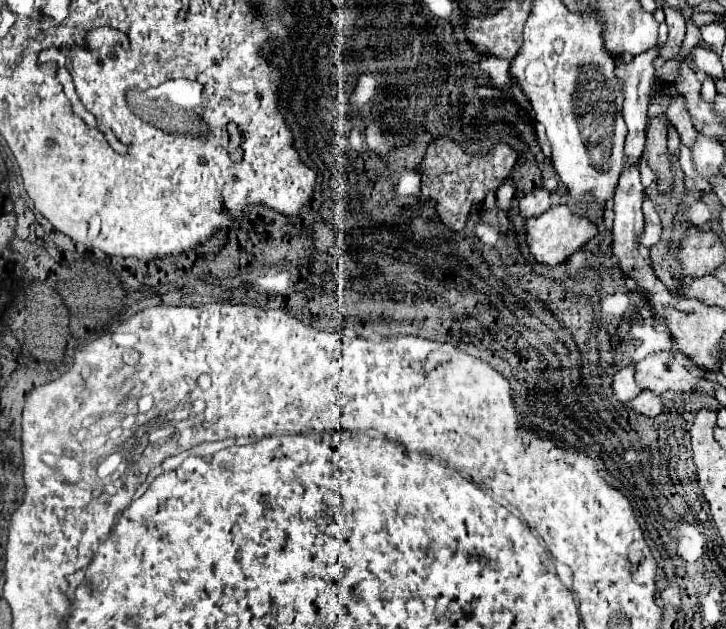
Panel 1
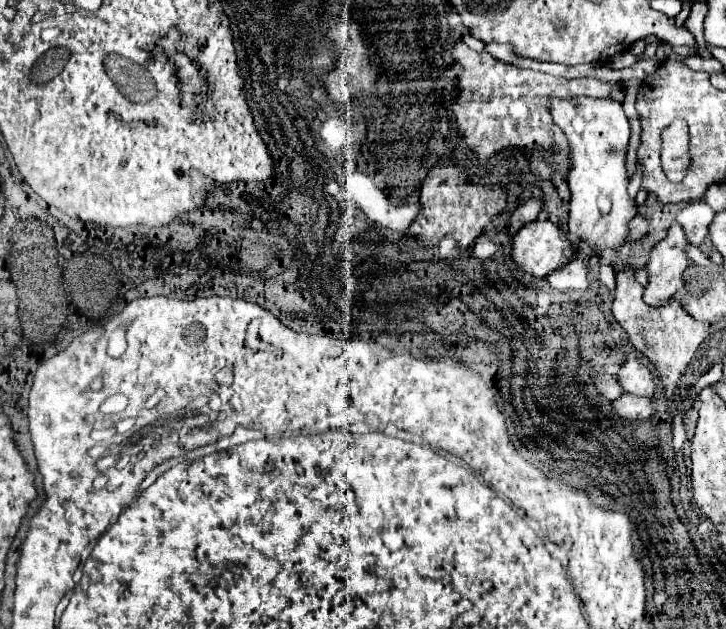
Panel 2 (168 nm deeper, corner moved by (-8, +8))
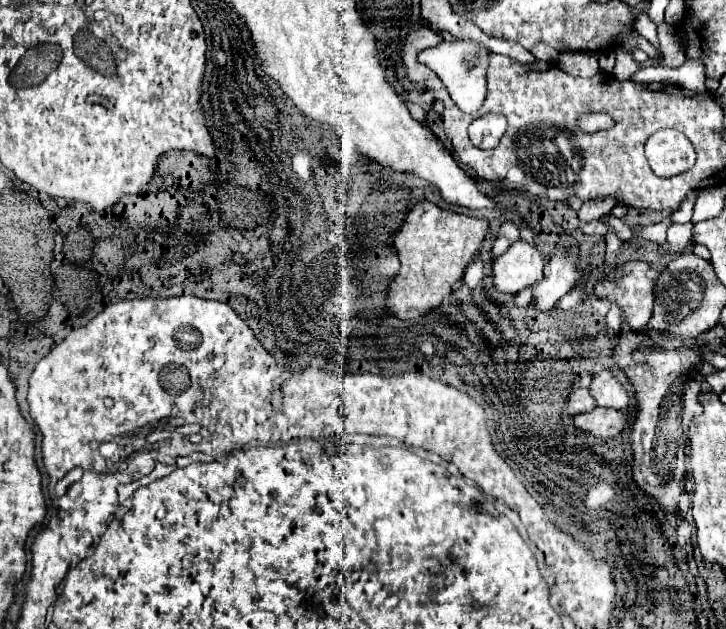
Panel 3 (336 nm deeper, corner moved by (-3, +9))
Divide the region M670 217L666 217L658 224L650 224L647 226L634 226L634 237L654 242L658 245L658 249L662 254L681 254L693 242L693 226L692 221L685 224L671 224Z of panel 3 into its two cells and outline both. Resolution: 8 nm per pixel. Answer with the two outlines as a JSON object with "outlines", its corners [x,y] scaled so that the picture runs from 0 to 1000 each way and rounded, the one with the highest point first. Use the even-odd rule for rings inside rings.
{"outlines":[[[[917,345],[912,353],[895,356],[895,359],[876,356],[873,359],[873,377],[891,382],[893,385],[901,385],[905,390],[916,388],[919,385],[919,364],[924,359],[923,348],[923,345]]],[[[953,351],[944,356],[924,356],[919,364],[919,385],[906,390],[906,396],[912,404],[938,404],[955,385],[955,359]]]]}

